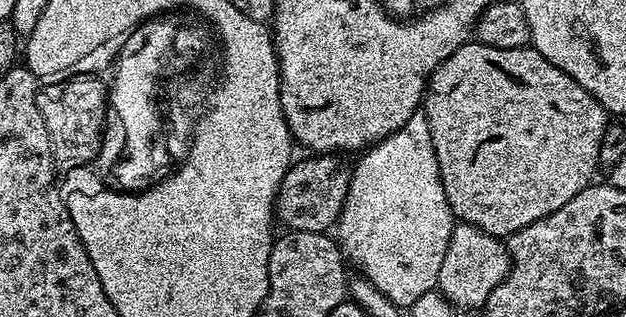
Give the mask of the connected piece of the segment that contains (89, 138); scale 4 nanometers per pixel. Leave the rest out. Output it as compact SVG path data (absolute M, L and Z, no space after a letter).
M77 73L61 81L48 82L40 86L37 105L51 143L52 166L56 172L71 171L85 163L94 162L100 153L103 131L108 118L108 88L91 73Z

